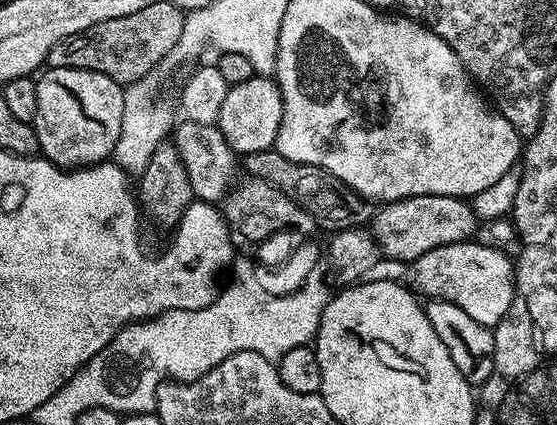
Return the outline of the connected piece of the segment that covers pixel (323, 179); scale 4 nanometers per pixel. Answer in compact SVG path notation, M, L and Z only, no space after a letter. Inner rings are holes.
M276 150L248 154L244 157L244 163L246 163L247 177L268 182L268 186L279 188L284 195L292 198L292 202L300 205L314 219L319 229L327 228L327 233L333 234L345 228L356 228L365 225L371 219L371 201L363 200L323 168L317 168L313 164L292 162Z

